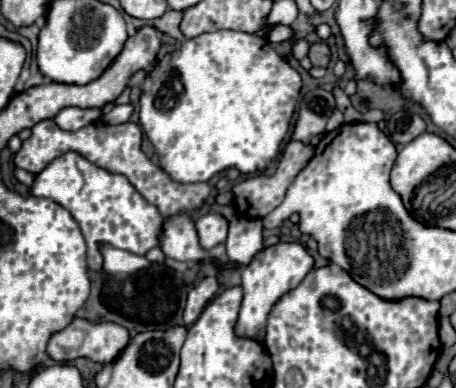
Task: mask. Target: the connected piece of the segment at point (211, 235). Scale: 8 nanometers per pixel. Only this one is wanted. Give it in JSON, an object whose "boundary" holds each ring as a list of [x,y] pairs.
{"boundary":[[[207,212],[197,220],[197,234],[199,242],[205,250],[211,250],[213,246],[225,242],[227,238],[227,220],[221,214]]]}

